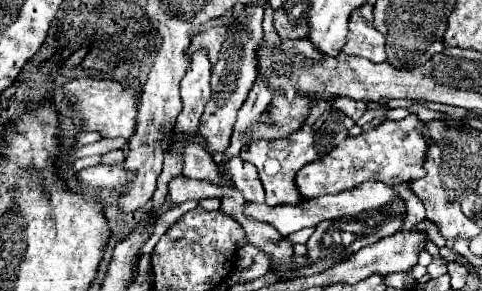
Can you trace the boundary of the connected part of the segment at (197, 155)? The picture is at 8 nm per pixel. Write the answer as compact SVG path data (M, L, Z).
M191 143L189 151L183 153L183 171L181 175L191 177L191 179L205 179L211 183L221 183L221 177L217 173L215 161L201 145Z

